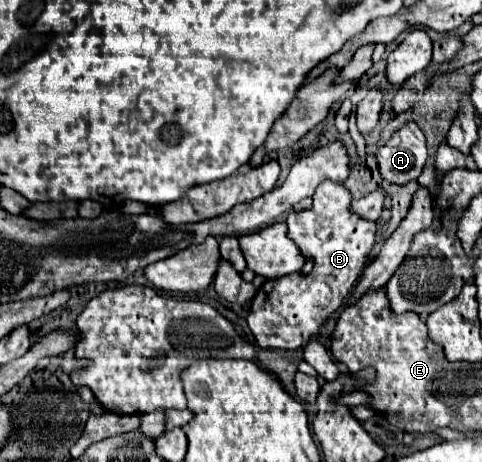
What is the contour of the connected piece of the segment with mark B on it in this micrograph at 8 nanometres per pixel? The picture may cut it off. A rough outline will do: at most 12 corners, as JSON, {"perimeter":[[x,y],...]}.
{"perimeter":[[322,183],[288,237],[308,275],[266,281],[248,327],[262,349],[296,349],[342,305],[376,235]]}

